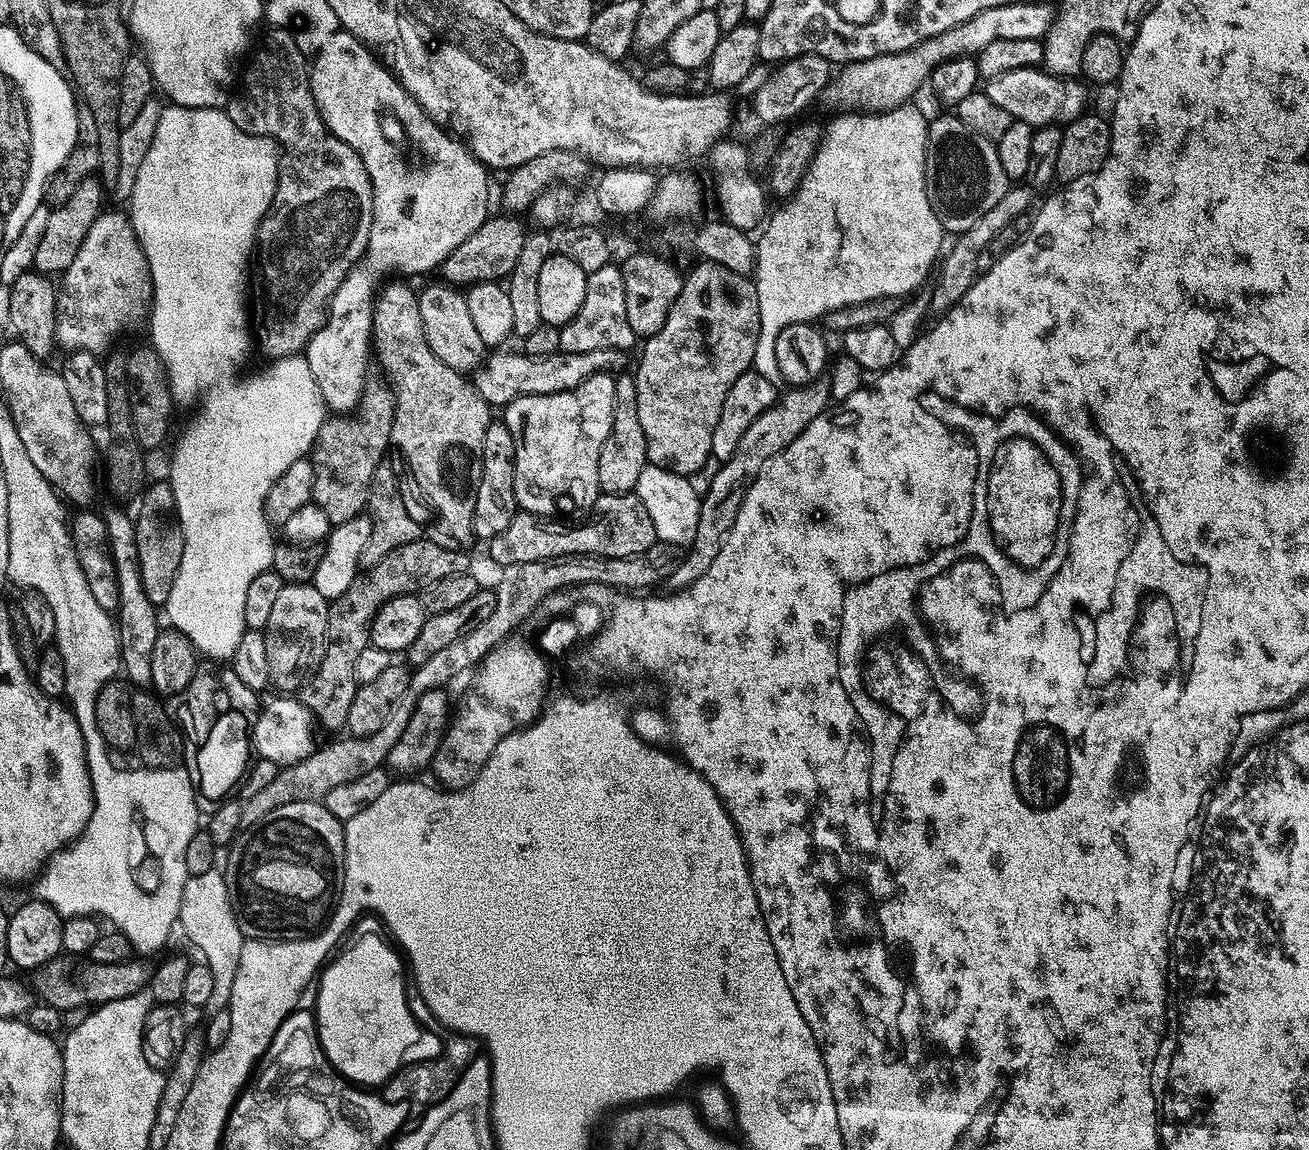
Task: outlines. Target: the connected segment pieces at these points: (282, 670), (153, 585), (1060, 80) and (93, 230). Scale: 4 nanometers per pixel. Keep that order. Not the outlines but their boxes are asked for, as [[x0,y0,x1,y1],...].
[[262,582,329,685],[134,483,184,606],[982,68,1088,129],[56,211,152,354]]

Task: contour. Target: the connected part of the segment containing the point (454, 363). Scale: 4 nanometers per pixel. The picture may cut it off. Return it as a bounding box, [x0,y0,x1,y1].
[420,282,486,374]

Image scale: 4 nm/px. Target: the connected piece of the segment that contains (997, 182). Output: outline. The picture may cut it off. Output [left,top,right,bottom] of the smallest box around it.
[924,114,1010,234]

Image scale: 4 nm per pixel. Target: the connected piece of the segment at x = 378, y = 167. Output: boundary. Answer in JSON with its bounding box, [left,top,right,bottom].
[306,30,490,414]

